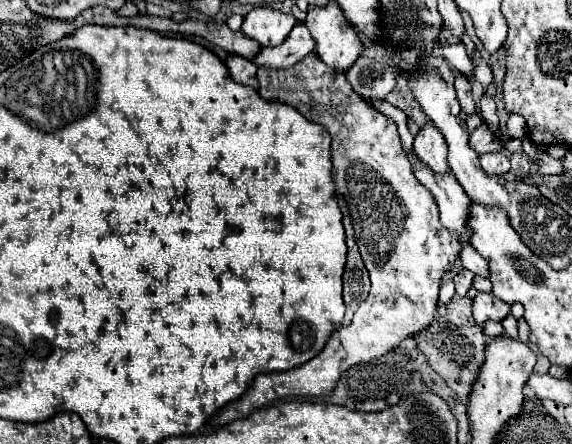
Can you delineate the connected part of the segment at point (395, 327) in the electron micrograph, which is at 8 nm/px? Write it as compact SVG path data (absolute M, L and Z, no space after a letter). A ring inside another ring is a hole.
M311 53L289 69L259 67L257 79L259 95L263 99L289 103L299 113L301 109L309 109L311 121L321 123L329 131L333 139L331 159L337 201L339 207L349 207L355 239L371 277L371 291L355 311L351 325L333 331L319 355L305 365L283 373L259 373L255 377L255 385L251 385L241 399L227 403L217 411L217 415L213 415L213 419L209 419L211 427L249 417L255 409L285 397L327 395L335 389L341 373L351 365L379 359L387 351L395 349L403 339L427 329L437 313L441 279L459 257L459 239L441 227L437 203L431 191L421 183L389 183L389 171L381 169L381 157L407 157L401 147L397 125L379 113L369 101L361 99L347 83L345 73L325 67L325 63ZM355 189L359 189L359 193L355 193ZM403 207L405 213L411 213L401 219L401 215L405 215ZM403 221L407 221L407 225L403 231L397 231L397 223Z

